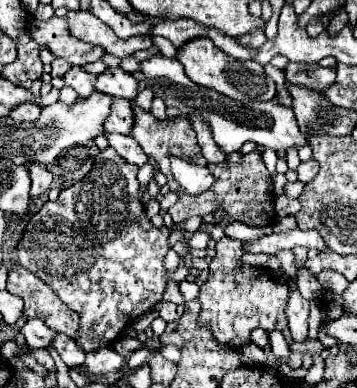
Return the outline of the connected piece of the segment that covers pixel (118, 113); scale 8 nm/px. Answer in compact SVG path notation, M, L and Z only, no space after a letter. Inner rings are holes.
M111 98L113 106L111 112L105 120L105 130L107 132L119 132L119 134L129 134L131 126L133 126L133 110L129 100L125 98Z

